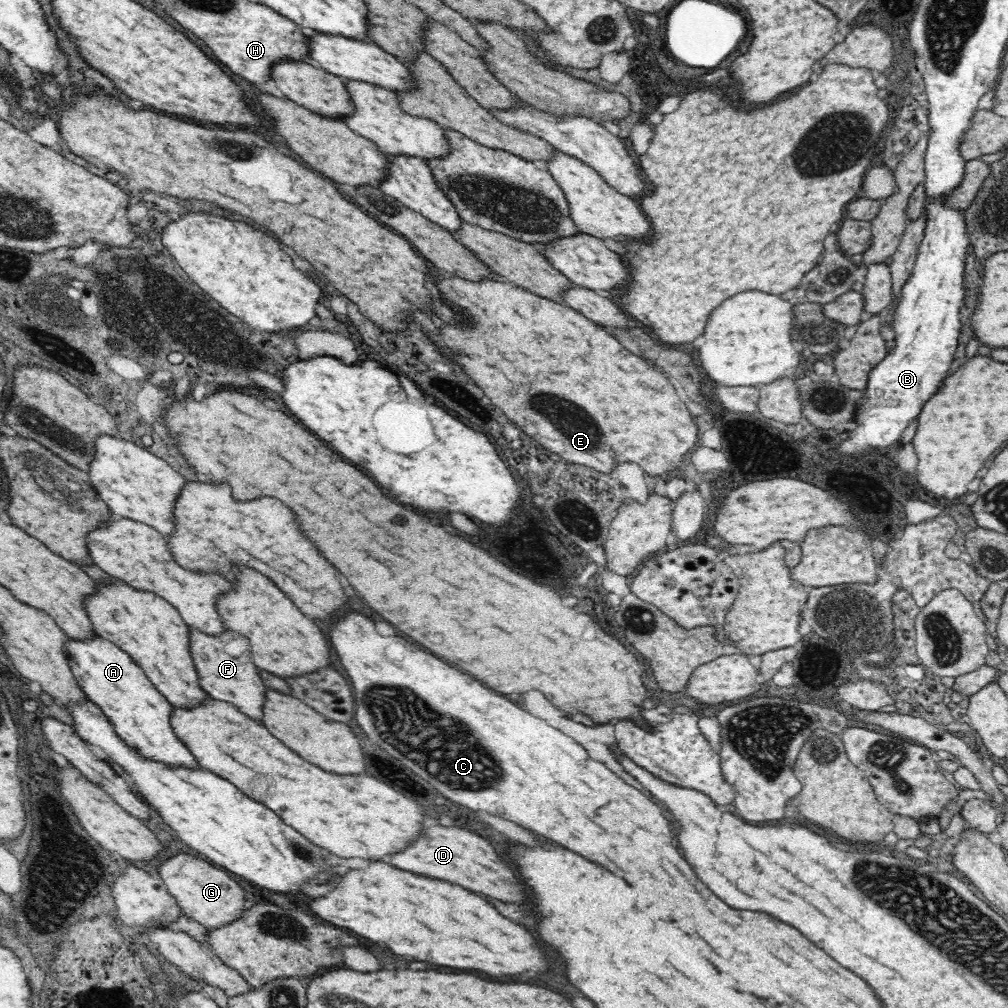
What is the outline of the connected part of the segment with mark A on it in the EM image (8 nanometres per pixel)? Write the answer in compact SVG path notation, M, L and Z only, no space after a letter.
M98 635L84 640L68 637L65 649L69 652L69 667L78 685L89 701L102 709L126 745L134 748L142 757L166 763L170 767L195 769L198 766L189 748L174 734L170 702L127 652Z

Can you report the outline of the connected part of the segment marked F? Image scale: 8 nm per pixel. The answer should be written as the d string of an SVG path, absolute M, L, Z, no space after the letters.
M190 627L189 643L190 654L196 673L198 673L200 687L202 687L210 697L222 702L230 702L230 704L239 708L242 714L258 720L258 722L263 722L264 704L266 704L265 694L268 688L262 683L262 678L260 677L261 670L251 660L250 641L245 636L242 636L242 634L228 629L217 635L208 635L194 627Z

